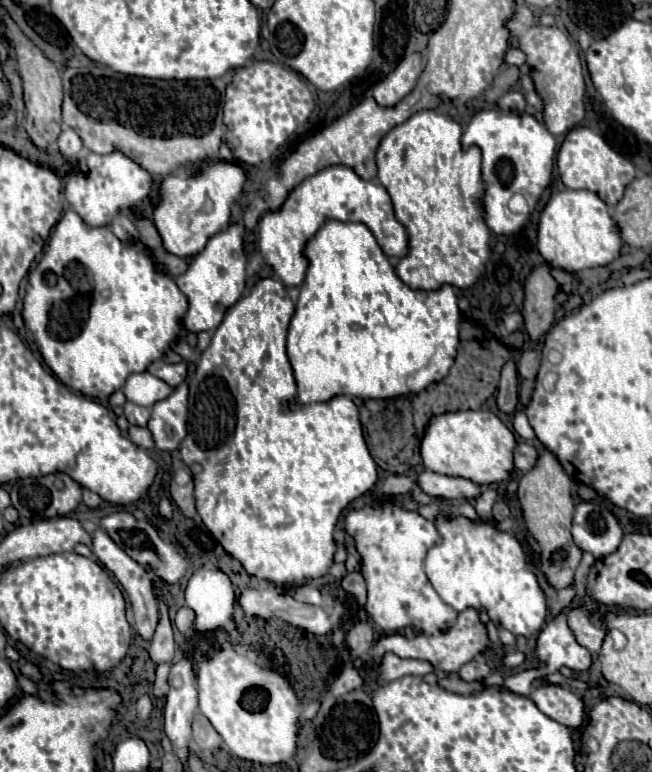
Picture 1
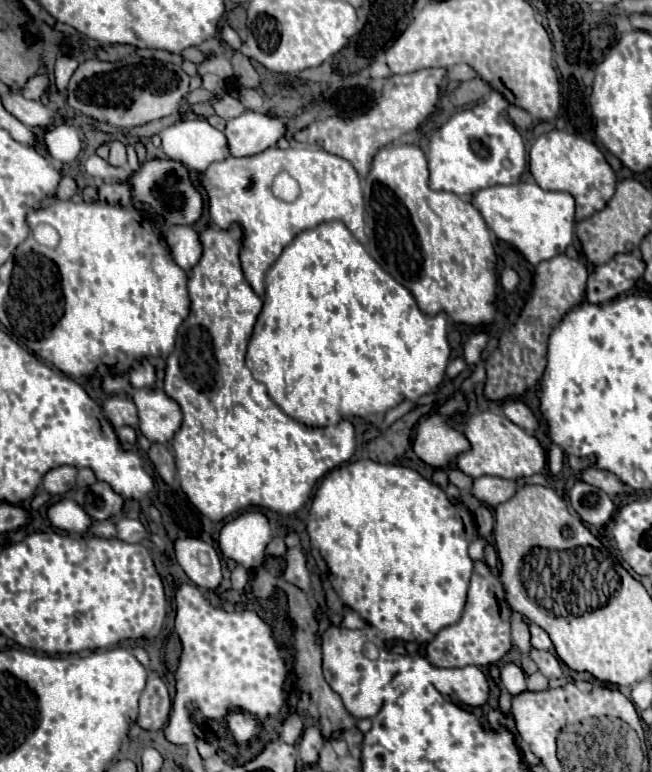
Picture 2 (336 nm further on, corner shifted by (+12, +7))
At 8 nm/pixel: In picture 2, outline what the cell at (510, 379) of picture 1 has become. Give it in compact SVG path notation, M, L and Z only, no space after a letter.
M505 400L503 402L503 414L513 422L517 424L519 428L527 430L527 432L533 432L539 424L537 424L537 418L533 416L533 412L521 402L521 400Z

